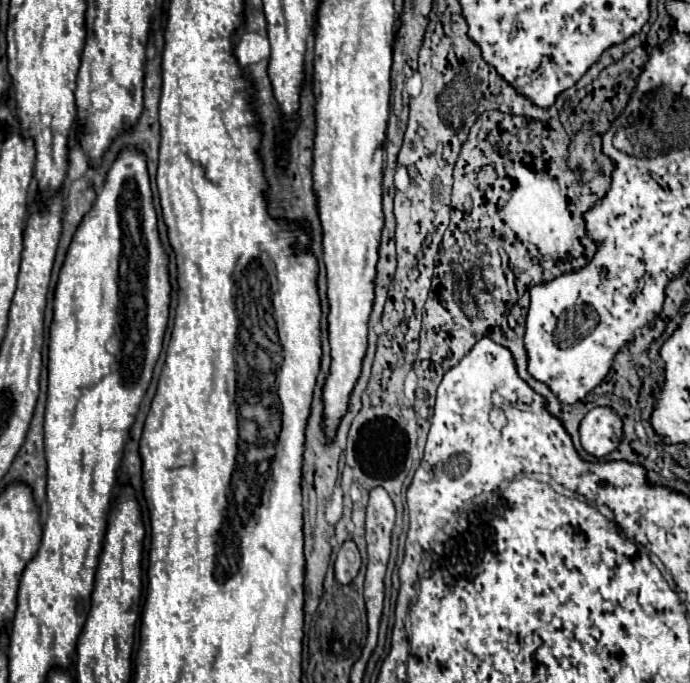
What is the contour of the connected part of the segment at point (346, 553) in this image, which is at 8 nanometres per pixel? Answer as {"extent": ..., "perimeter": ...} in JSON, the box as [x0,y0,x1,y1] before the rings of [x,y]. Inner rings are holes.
{"extent":[335,540,361,584],"perimeter":[[[347,540],[341,546],[337,560],[335,560],[335,580],[337,580],[337,584],[349,584],[357,576],[359,568],[361,568],[359,550],[357,550],[355,542]]]}

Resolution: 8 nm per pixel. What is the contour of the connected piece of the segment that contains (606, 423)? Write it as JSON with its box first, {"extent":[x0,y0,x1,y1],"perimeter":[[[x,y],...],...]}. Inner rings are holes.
{"extent":[579,408,623,458],"perimeter":[[[593,408],[581,420],[579,436],[581,436],[581,446],[585,448],[587,454],[603,458],[611,454],[623,438],[621,420],[611,408]]]}

